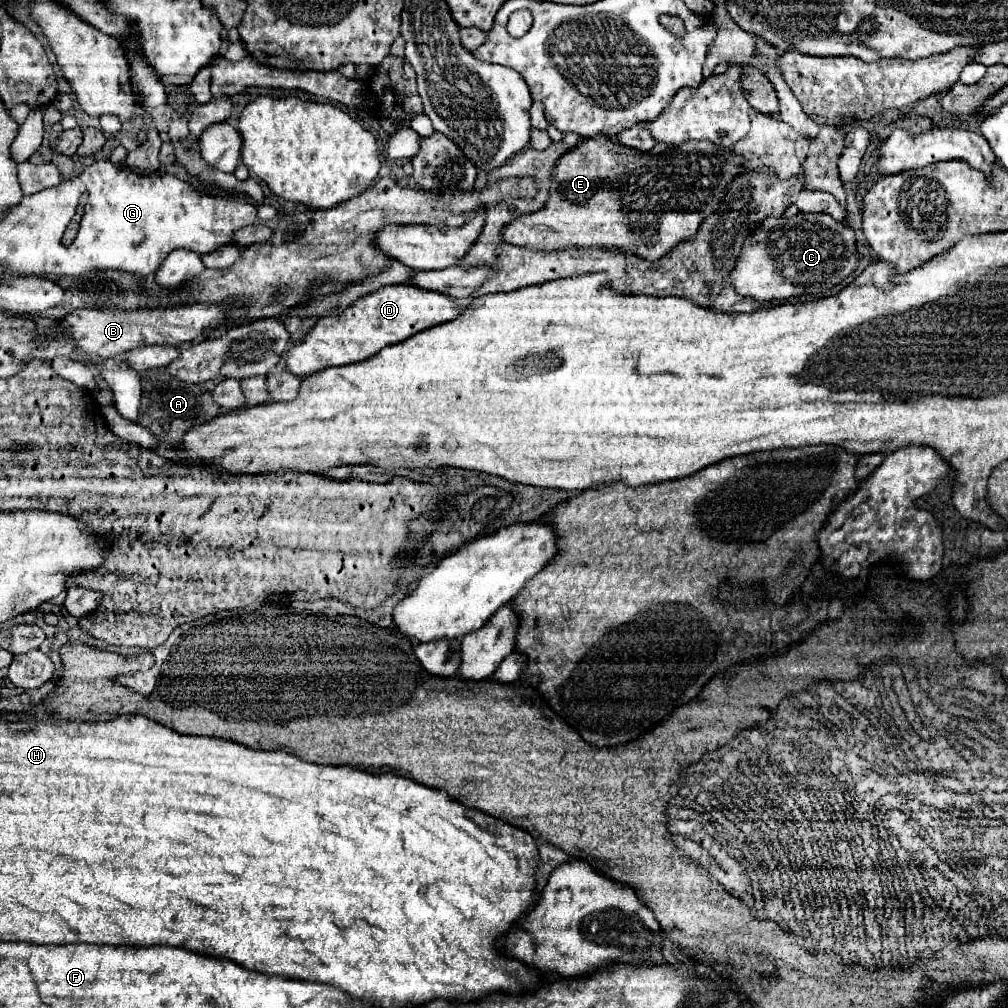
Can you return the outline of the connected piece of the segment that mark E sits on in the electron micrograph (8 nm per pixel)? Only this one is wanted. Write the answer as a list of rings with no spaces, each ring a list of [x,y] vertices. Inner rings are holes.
[[[596,137],[596,139],[586,139],[582,145],[574,147],[572,151],[568,151],[564,157],[560,157],[560,165],[556,165],[552,177],[554,177],[554,183],[552,183],[552,189],[550,189],[550,199],[548,199],[548,205],[544,209],[540,209],[540,213],[532,213],[530,217],[518,217],[512,225],[506,225],[504,227],[504,241],[510,243],[510,245],[518,245],[518,247],[530,247],[534,251],[562,251],[562,249],[570,249],[570,247],[578,247],[578,249],[622,249],[622,251],[630,251],[646,261],[658,261],[660,257],[668,255],[676,245],[684,243],[684,241],[692,241],[696,237],[696,231],[700,227],[700,223],[704,221],[706,215],[710,213],[716,213],[718,211],[718,205],[726,193],[726,187],[734,181],[736,175],[740,175],[744,171],[744,165],[738,163],[734,157],[734,151],[730,147],[718,147],[718,145],[712,145],[710,141],[684,141],[682,145],[672,145],[672,147],[666,147],[664,151],[654,151],[654,153],[640,153],[636,149],[628,149],[616,141],[612,141],[610,137]]]

